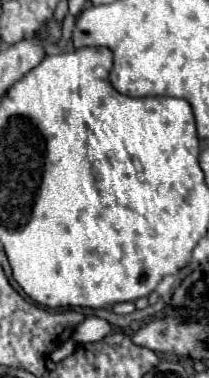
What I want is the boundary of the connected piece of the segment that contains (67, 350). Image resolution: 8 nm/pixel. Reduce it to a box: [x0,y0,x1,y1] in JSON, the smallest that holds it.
[49,340,77,362]

